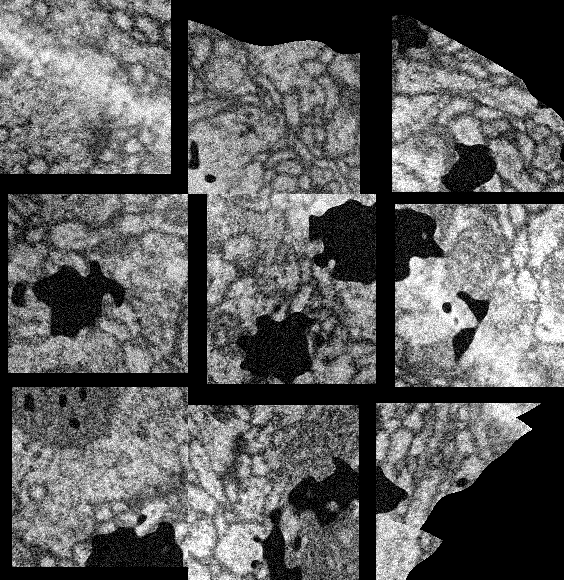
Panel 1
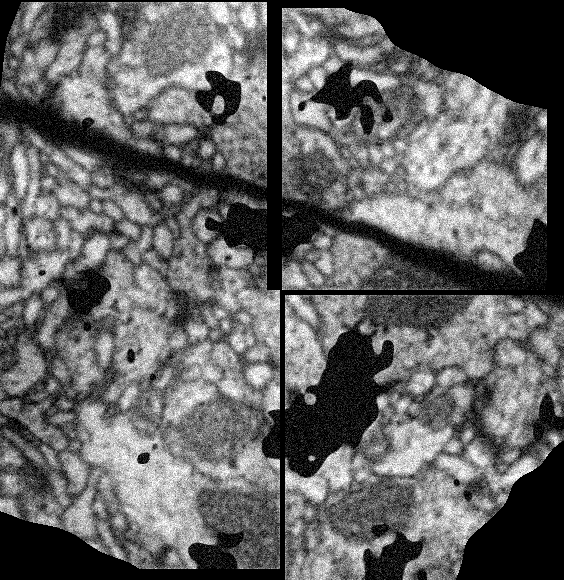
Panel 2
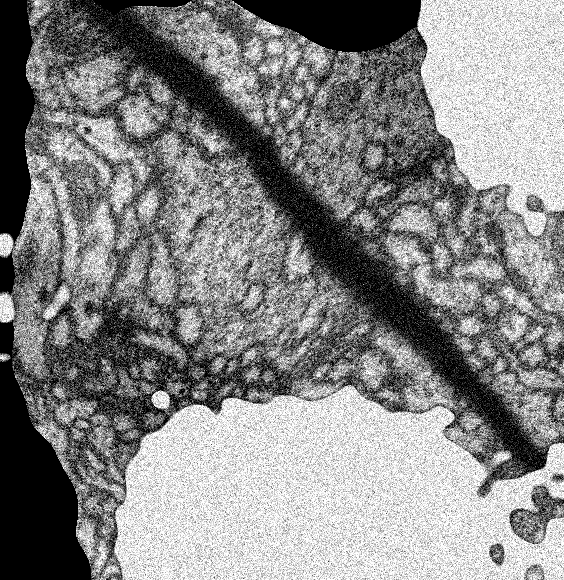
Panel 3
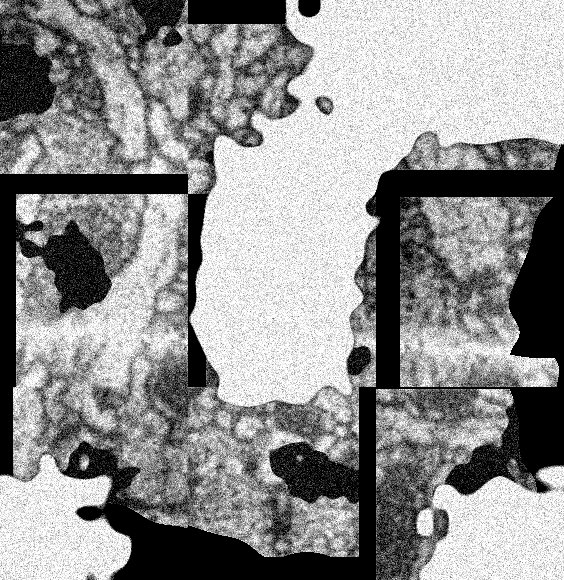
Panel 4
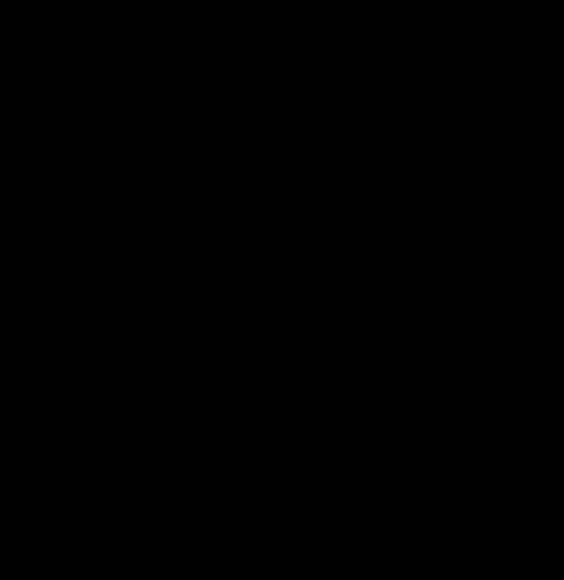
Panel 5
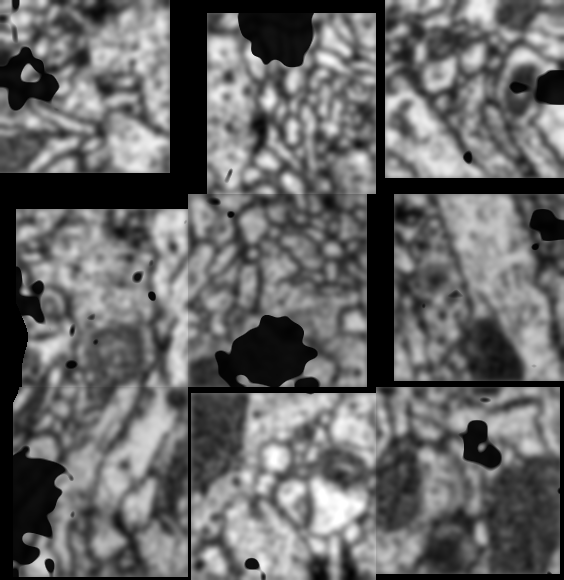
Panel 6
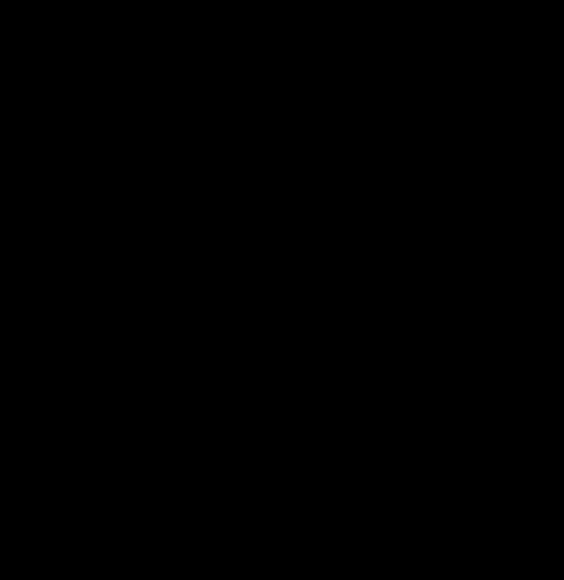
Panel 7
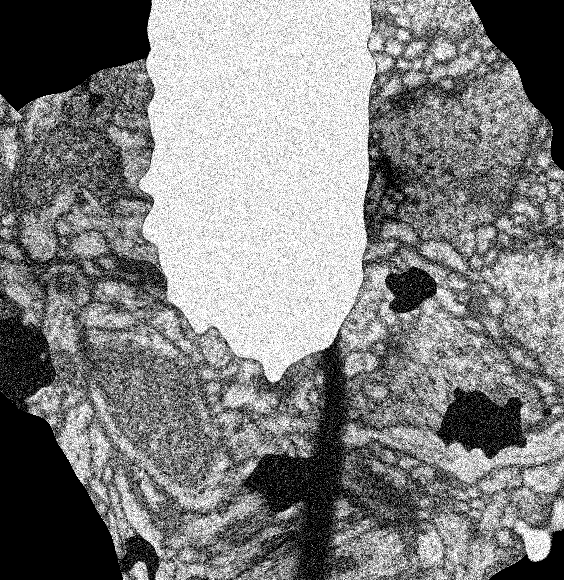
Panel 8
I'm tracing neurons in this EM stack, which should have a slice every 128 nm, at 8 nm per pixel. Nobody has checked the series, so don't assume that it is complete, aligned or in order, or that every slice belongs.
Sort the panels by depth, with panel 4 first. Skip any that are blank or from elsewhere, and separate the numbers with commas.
4, 6, 2, 1, 3, 8

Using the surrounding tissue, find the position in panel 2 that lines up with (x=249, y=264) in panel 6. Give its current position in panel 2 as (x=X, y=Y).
(x=254, y=272)

